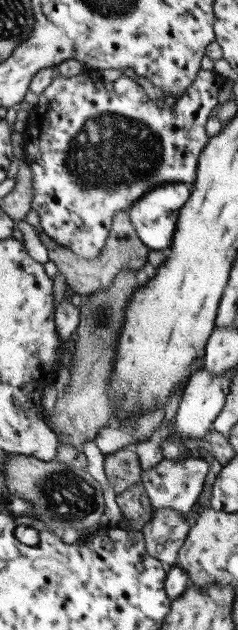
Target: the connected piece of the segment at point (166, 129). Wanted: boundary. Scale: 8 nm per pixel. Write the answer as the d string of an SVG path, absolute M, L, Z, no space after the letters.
M199 69L195 81L187 88L187 91L178 96L178 99L172 101L170 106L164 106L162 102L156 103L146 95L138 80L122 75L115 81L105 82L102 78L95 81L94 79L79 73L76 76L64 78L56 76L50 84L38 95L38 102L28 116L25 131L21 133L23 140L23 161L28 164L32 173L33 195L31 208L39 216L39 228L49 236L54 243L60 247L66 247L68 251L92 260L100 253L103 248L105 238L108 236L108 229L111 225L111 216L118 211L126 211L135 200L148 192L151 188L158 186L163 182L183 182L192 183L195 179L195 170L197 167L197 158L204 145L208 142L208 137L204 133L204 123L214 113L217 102L218 90L222 84L222 78L212 72L212 70Z

